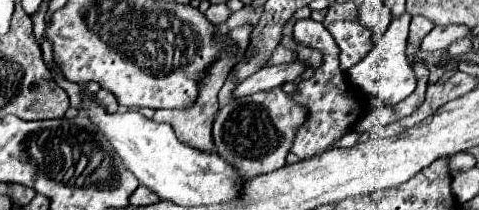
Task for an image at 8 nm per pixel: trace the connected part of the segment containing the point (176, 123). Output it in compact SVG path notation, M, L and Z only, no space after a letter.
M243 25L243 27L239 27L239 29L235 29L235 31L229 33L229 37L231 37L241 49L239 49L239 53L237 53L235 59L231 59L231 57L225 55L225 57L221 57L221 59L209 69L209 75L207 75L205 79L201 79L201 95L197 97L197 103L195 103L193 107L189 107L189 109L185 109L185 111L165 111L165 109L159 109L159 111L155 111L153 121L155 121L155 123L167 123L167 125L171 125L173 131L175 131L175 135L177 135L177 139L181 139L183 143L189 143L191 147L197 147L197 149L201 149L201 151L211 151L211 149L213 149L211 127L213 127L213 121L215 121L215 115L217 115L217 109L219 109L219 105L217 105L217 93L219 93L221 85L225 83L229 71L231 71L231 69L235 67L235 63L239 61L243 49L247 47L249 35L251 35L251 27L249 27L249 25Z

